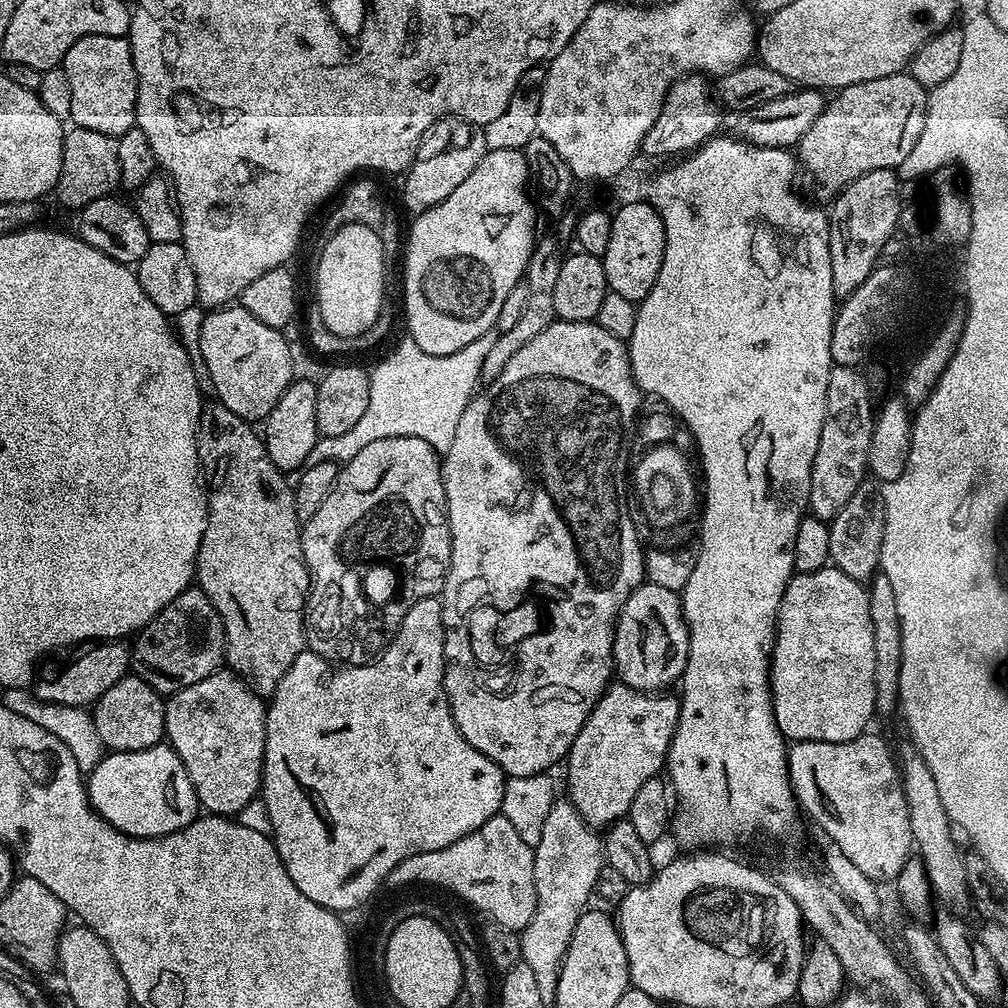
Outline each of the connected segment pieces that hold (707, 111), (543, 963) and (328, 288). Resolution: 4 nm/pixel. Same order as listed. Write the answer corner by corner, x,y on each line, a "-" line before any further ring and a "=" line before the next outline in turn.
685,74
672,83
664,99
662,110
658,114
658,119
654,121
654,126
650,126
646,134
642,149
643,155
680,158
685,154
695,152
700,145
707,144
721,131
721,105
710,84
703,79
707,80
700,74
=
557,799
542,822
542,838
534,846
534,878
536,879
536,909
530,922
519,929
520,959
534,974
542,1002
546,1006
556,1003
556,987
560,977
560,967
574,926
578,918
589,907
588,899
593,899
600,872
606,867
603,839
578,814
572,801
=
347,224
327,237
316,264
316,306
336,335
354,338
376,324
383,298
383,244
377,229

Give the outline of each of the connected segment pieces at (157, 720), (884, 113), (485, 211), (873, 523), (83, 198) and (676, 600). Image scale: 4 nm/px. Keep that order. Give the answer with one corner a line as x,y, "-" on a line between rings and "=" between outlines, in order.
134,674
123,676
102,698
97,700
91,709
92,721
98,730
98,738
102,738
105,749
114,752
130,750
146,750
150,746
161,743
164,735
165,697
155,692
150,685
142,682
=
907,71
846,86
825,103
814,126
798,145
798,160
820,184
831,190
870,174
870,170
899,169
902,158
914,150
926,118
928,92
=
494,150
493,152
485,151
482,162
476,164
474,174
470,174
470,178
466,178
466,182
462,182
462,186
458,186
458,190
454,190
454,194
450,194
450,198
446,198
446,202
438,202
438,206
419,213
413,219
416,221
413,222
412,229
406,232
406,251
402,256
402,312
408,315
408,328
412,331
409,332
410,339
418,346
422,346
422,350
426,350
426,354
434,354
435,356
454,354
458,350
462,350
462,346
470,346
470,342
474,342
474,338
493,331
499,311
502,309
502,302
506,301
506,296
510,290
513,290
516,284
523,281
524,272
528,269
528,259
532,253
532,247
538,239
536,216
538,217
538,208
530,195
528,163
523,151
=
865,482
850,497
850,502
838,510
838,514
828,524
830,530
831,567
842,570
842,574
850,574
850,578
861,582
871,581
880,567
880,551
886,526
886,510
884,509
884,493
875,483
=
69,127
64,134
62,146
62,174
54,189
57,196
68,208
79,210
98,202
98,198
113,195
121,187
118,170
118,139
115,136
98,134
98,130
=
647,582
633,590
622,606
616,619
616,631
612,633
612,662
619,683
628,684
640,692
668,690
672,683
679,681
686,670
688,661
688,623
684,621
682,600
677,593
654,586

